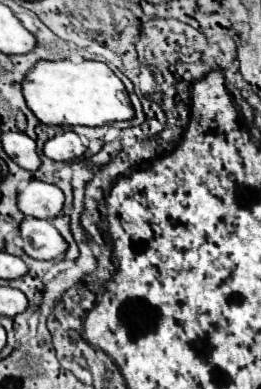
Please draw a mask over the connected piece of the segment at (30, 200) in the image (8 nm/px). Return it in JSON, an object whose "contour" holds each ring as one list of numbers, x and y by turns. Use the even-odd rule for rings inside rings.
{"contour":[[30,180,22,190,18,190,16,200,20,212,26,216,54,218,62,212,64,194,54,184,42,180]]}

